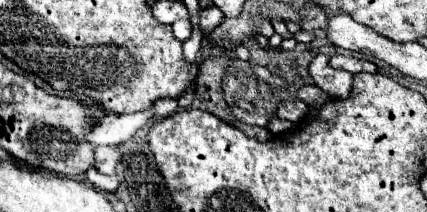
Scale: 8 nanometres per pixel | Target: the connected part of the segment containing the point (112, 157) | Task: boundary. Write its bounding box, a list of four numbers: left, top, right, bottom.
[94,146,122,174]

